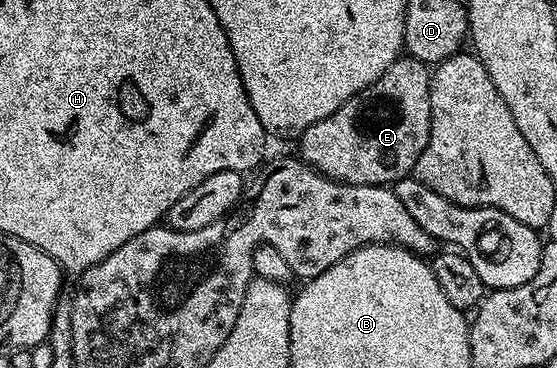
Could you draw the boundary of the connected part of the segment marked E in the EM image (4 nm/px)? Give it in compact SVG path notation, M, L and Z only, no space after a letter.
M399 57L367 89L355 93L331 117L315 121L299 137L299 155L321 175L337 179L341 183L355 185L393 185L398 180L408 179L414 174L419 153L427 145L431 133L431 101L429 100L430 68L417 59Z

